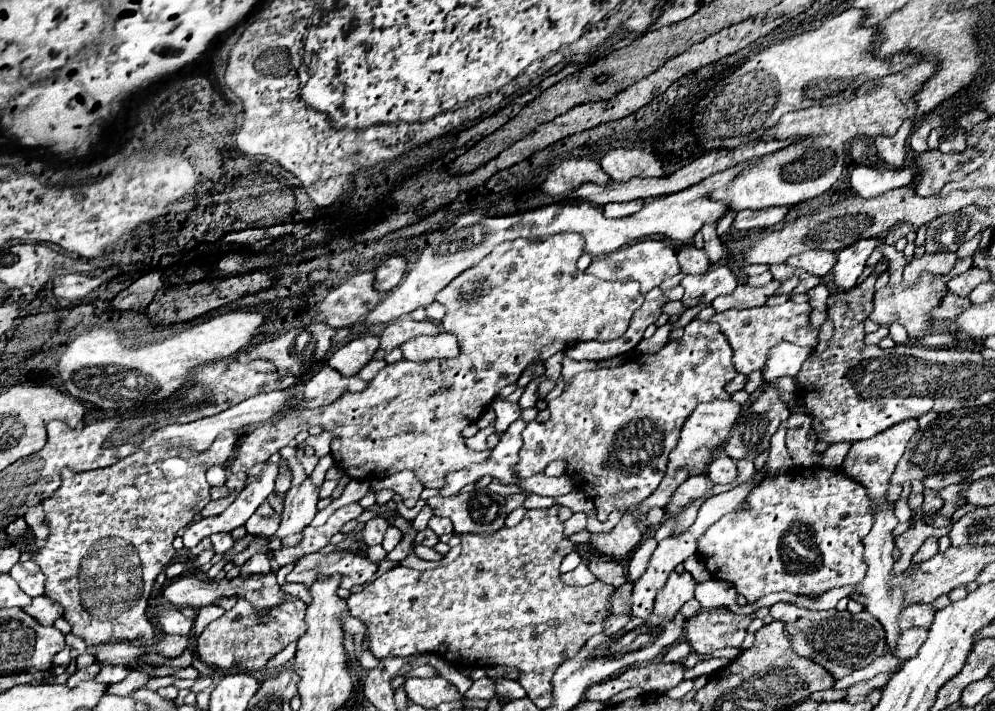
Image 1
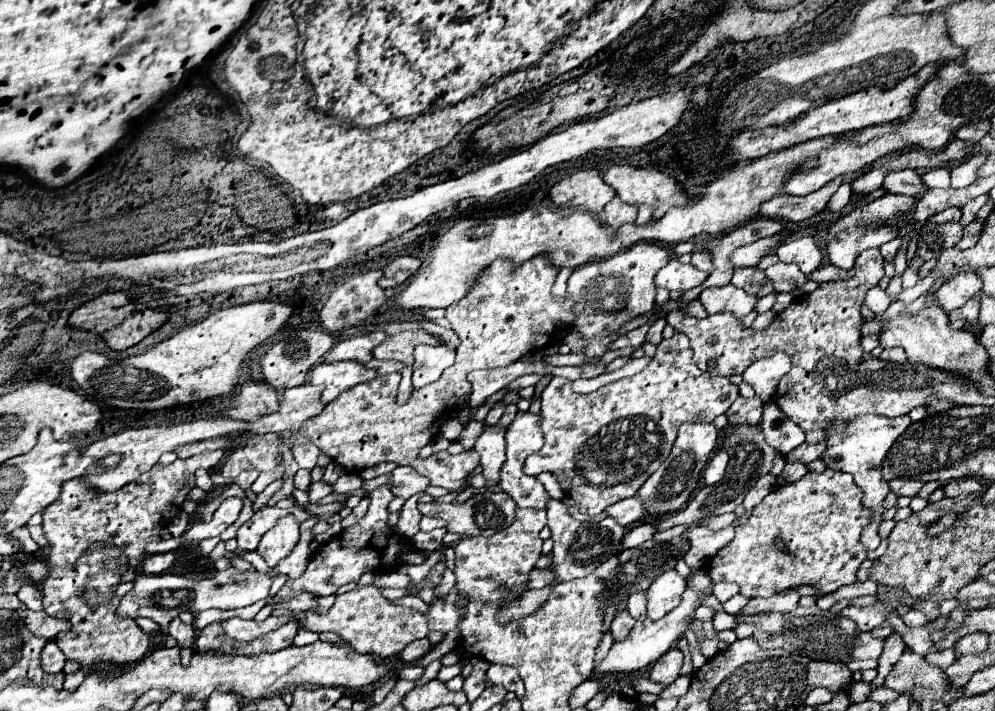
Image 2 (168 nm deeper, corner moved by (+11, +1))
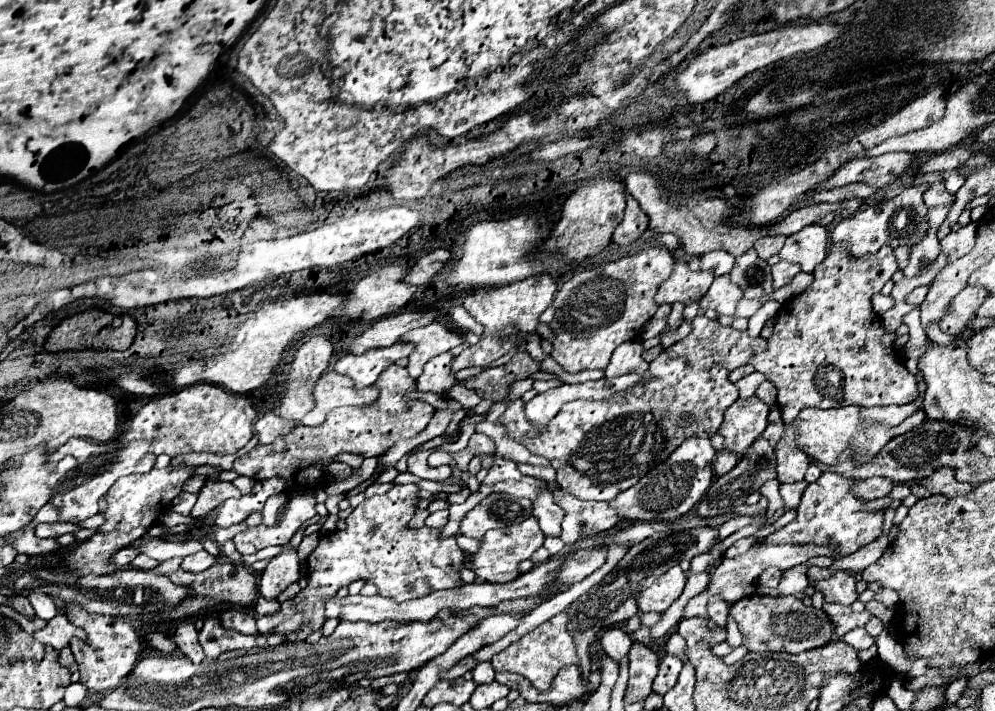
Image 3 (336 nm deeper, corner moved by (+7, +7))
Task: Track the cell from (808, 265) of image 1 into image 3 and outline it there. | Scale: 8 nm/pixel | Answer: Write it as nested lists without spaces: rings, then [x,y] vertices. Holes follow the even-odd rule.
[[[808,225],[800,233],[786,237],[780,249],[780,259],[800,265],[802,271],[812,273],[818,263],[824,261],[828,247],[828,231],[822,225]]]

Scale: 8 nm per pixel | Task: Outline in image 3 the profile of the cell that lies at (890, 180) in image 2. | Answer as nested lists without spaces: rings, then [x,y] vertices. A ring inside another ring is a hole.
[[[934,183],[928,187],[928,191],[924,193],[924,203],[928,207],[940,207],[940,205],[946,205],[946,203],[952,203],[954,201],[954,195],[950,195],[944,187],[944,183]]]

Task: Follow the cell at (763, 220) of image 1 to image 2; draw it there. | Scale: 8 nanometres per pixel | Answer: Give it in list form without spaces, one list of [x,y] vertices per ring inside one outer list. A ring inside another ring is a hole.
[[[862,171],[836,177],[834,181],[830,181],[828,185],[824,185],[822,189],[818,189],[806,197],[776,195],[774,199],[764,201],[764,205],[758,211],[758,217],[776,219],[776,221],[804,221],[804,219],[812,217],[814,213],[820,213],[826,207],[828,199],[832,197],[832,193],[838,189],[840,183],[850,183],[860,175],[862,175]]]

